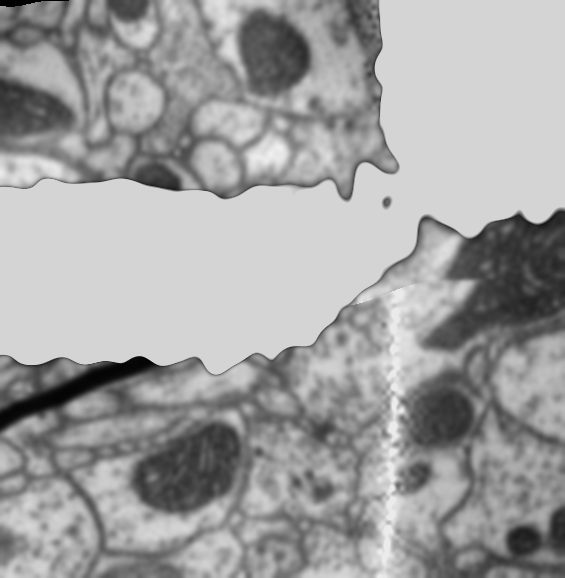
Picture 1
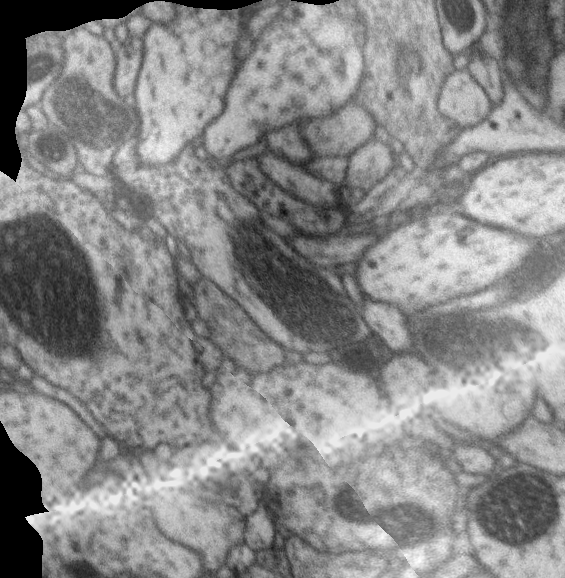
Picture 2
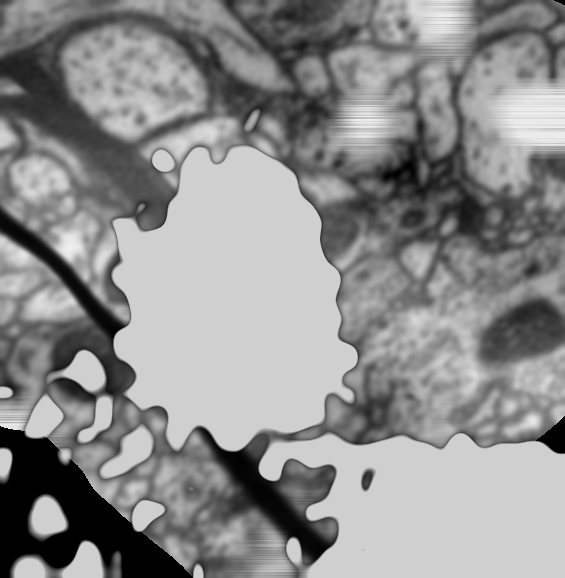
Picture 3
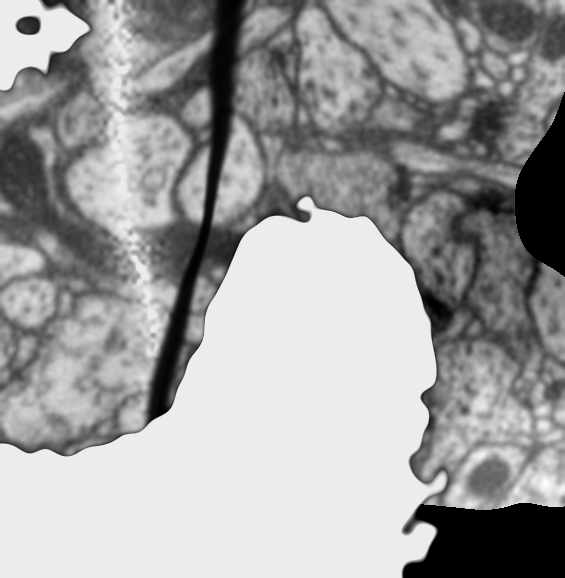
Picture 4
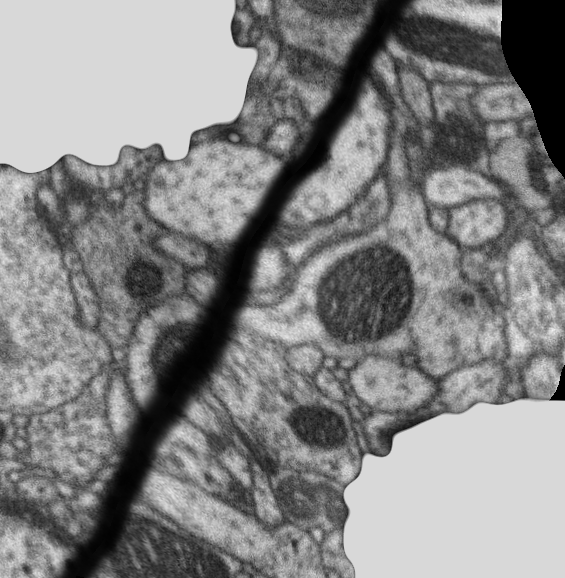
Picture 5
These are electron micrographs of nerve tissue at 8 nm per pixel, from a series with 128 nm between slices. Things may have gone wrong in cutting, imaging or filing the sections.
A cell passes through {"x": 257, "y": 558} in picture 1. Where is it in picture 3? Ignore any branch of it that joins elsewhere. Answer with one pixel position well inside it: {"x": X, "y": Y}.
{"x": 180, "y": 489}

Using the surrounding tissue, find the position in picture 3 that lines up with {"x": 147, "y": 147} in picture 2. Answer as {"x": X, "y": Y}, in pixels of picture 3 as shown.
{"x": 502, "y": 161}

